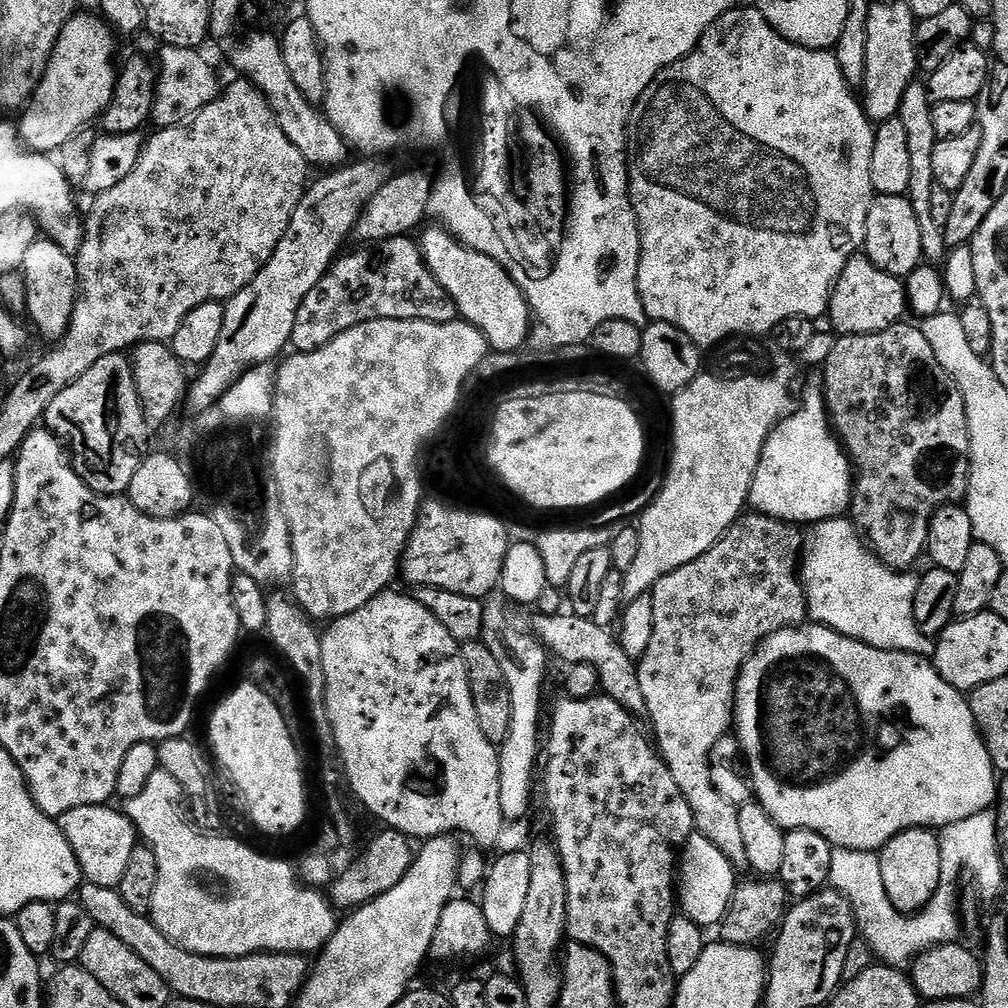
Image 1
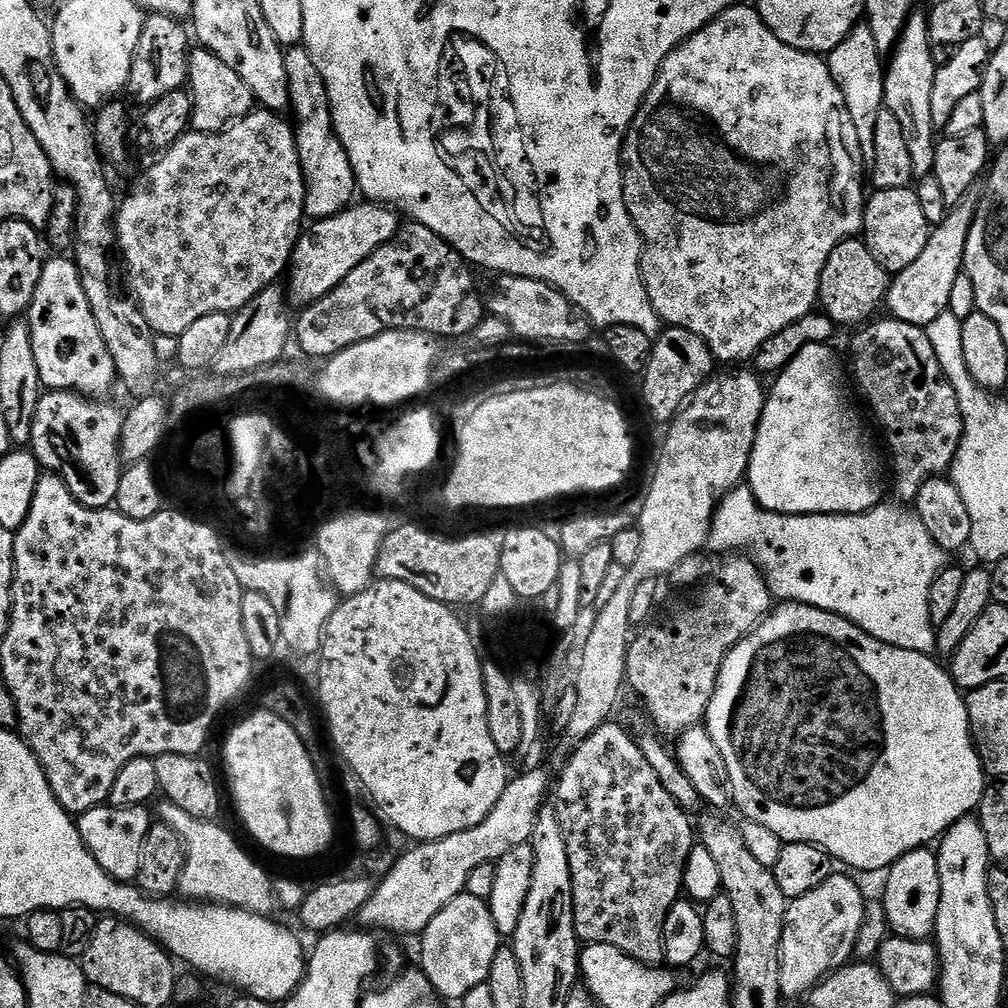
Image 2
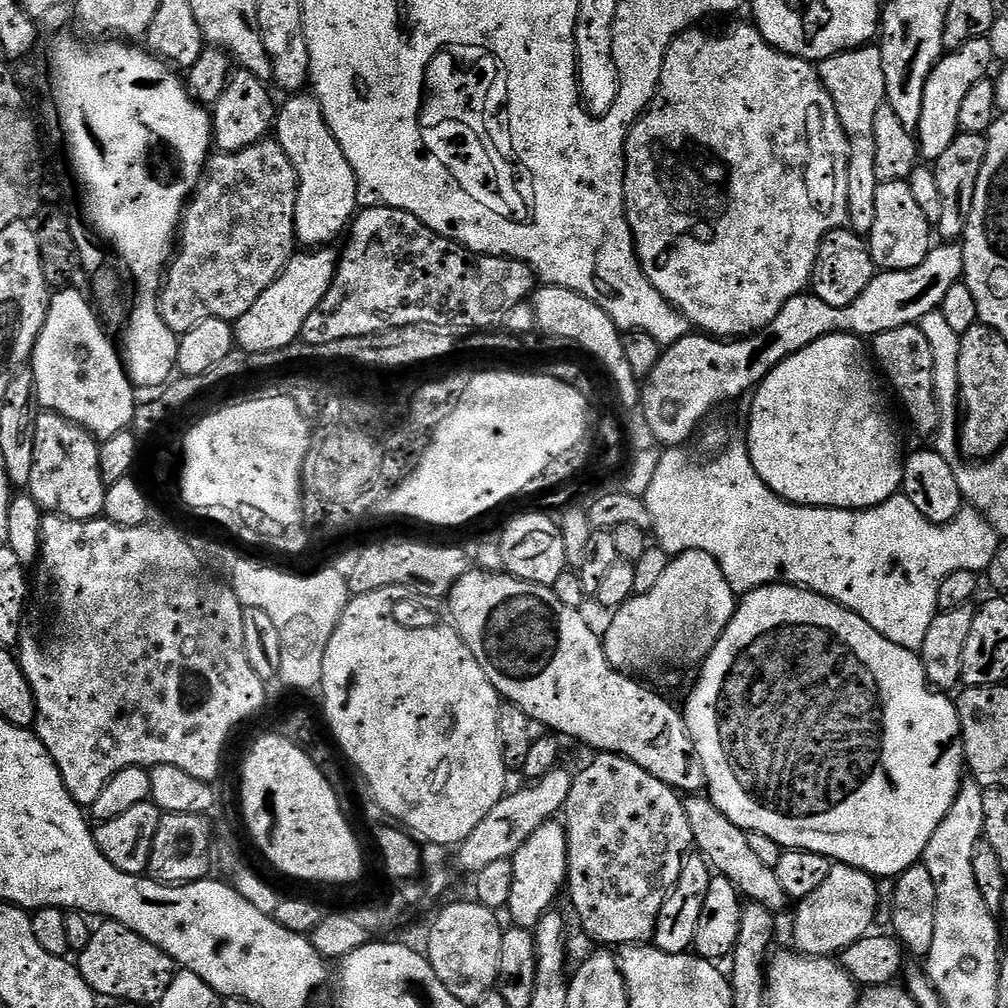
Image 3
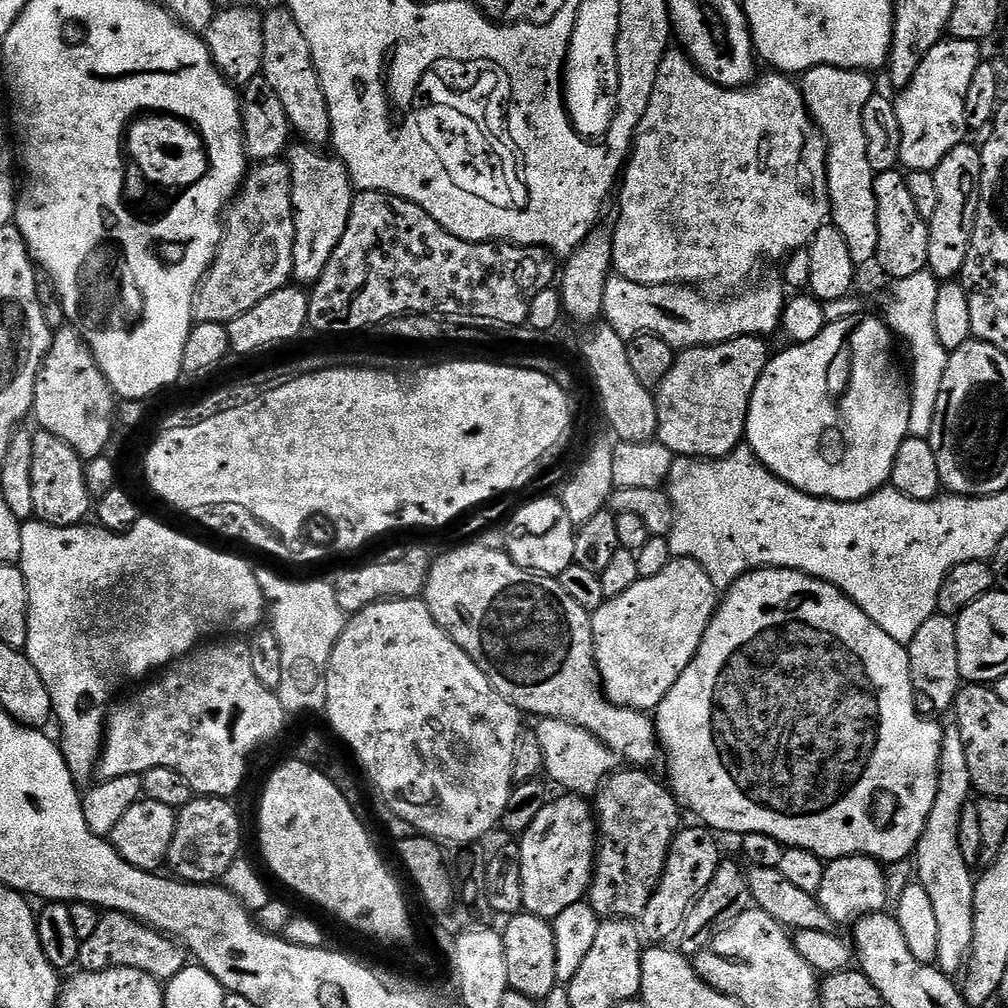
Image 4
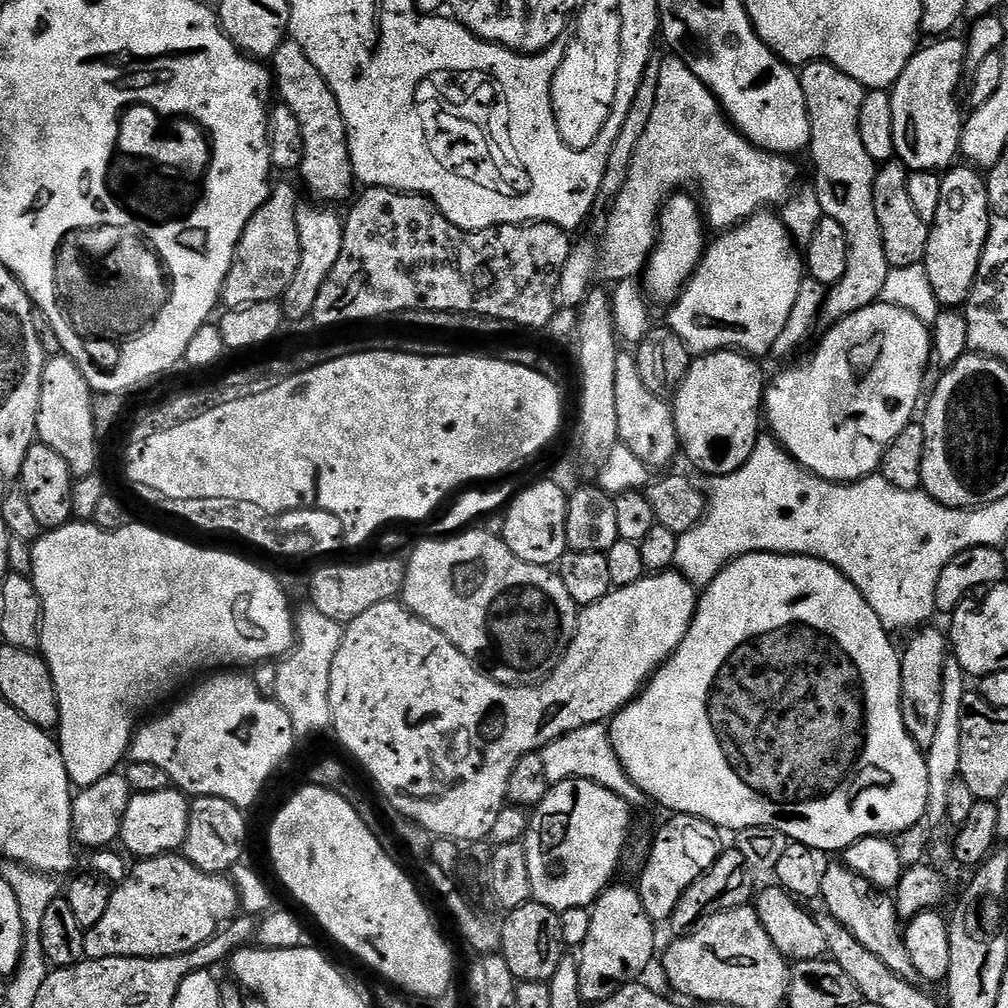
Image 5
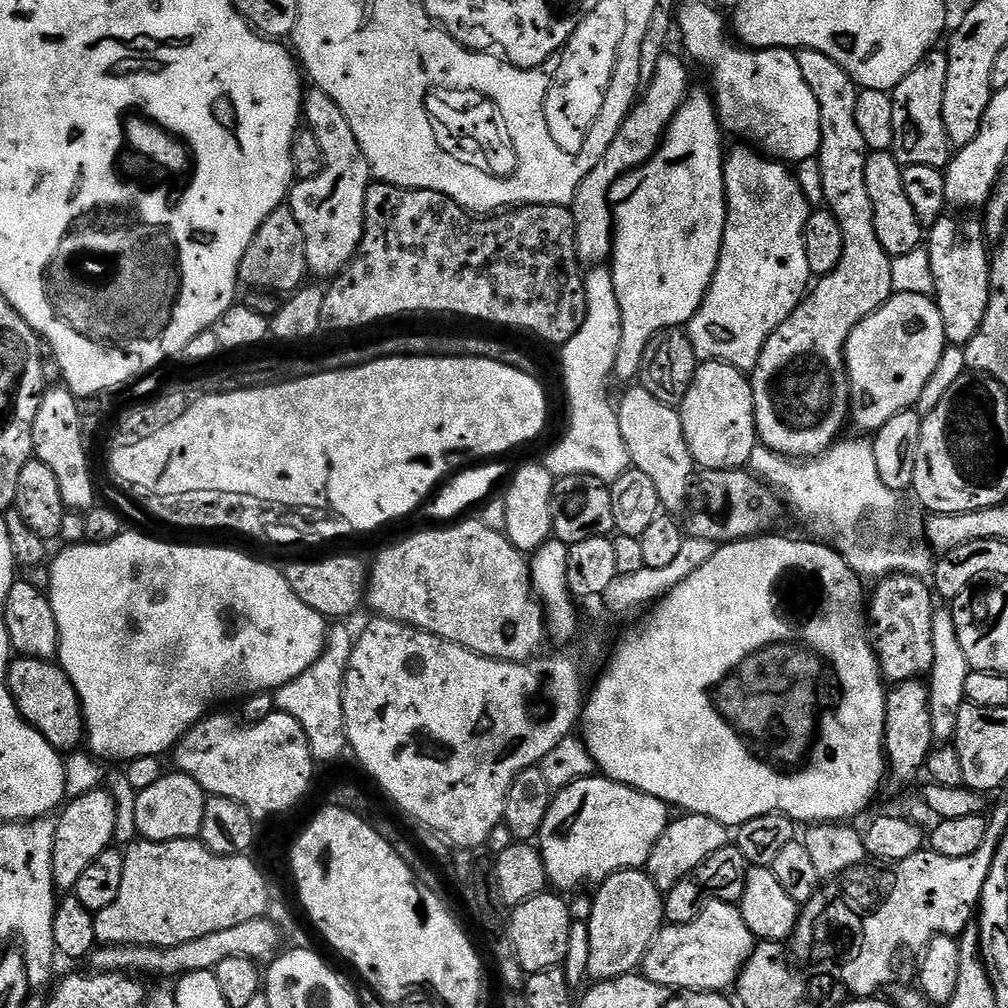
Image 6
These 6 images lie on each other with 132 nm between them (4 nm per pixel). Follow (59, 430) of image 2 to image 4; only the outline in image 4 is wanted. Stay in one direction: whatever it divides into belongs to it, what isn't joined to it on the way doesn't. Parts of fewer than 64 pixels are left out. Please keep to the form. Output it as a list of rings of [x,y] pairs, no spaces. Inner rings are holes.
[[[43,430],[32,437],[34,442],[34,467],[30,469],[30,482],[34,482],[35,519],[46,522],[50,526],[69,528],[75,524],[83,525],[84,520],[94,508],[90,490],[86,486],[84,473],[85,461],[62,438],[54,438],[54,434]]]

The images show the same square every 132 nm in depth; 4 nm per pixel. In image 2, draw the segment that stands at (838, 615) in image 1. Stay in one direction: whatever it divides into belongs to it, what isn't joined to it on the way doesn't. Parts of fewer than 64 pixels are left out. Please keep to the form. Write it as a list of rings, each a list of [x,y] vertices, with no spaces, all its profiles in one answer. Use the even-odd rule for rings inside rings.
[[[737,486],[724,495],[724,499],[721,500],[716,508],[716,513],[712,515],[712,528],[708,532],[708,544],[711,547],[716,547],[720,554],[747,554],[760,568],[760,573],[763,574],[764,580],[768,584],[768,589],[772,591],[773,597],[777,601],[805,604],[806,606],[814,606],[818,610],[833,612],[842,618],[846,618],[866,634],[870,634],[890,646],[901,648],[902,650],[914,650],[915,652],[932,656],[936,652],[936,628],[930,622],[930,610],[928,609],[930,586],[933,585],[934,578],[937,577],[941,569],[947,567],[948,560],[946,559],[948,559],[948,554],[930,538],[929,531],[926,530],[915,513],[912,513],[909,509],[908,511],[904,509],[907,507],[898,504],[893,504],[894,506],[892,506],[888,503],[881,502],[875,508],[871,508],[868,512],[863,512],[857,516],[823,516],[822,514],[788,516],[785,512],[767,512],[757,504],[754,494],[747,486]]]

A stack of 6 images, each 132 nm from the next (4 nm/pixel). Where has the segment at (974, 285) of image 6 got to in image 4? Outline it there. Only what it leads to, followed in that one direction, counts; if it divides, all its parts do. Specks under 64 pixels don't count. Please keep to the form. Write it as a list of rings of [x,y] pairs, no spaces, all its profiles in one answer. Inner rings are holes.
[[[971,142],[954,146],[954,150],[950,150],[950,154],[946,154],[942,162],[938,162],[932,177],[938,186],[938,210],[934,210],[934,218],[928,221],[930,254],[927,271],[935,274],[941,282],[952,282],[963,273],[966,254],[972,241],[972,227],[978,214],[982,186],[980,148]]]

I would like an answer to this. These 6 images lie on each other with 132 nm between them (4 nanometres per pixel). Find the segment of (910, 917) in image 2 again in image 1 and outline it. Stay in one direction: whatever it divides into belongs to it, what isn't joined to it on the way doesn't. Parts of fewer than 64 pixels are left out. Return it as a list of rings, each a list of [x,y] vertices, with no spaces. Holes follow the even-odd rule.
[[[911,828],[886,842],[878,853],[882,882],[890,902],[899,910],[915,914],[932,901],[940,886],[942,874],[942,854],[940,837],[935,831],[926,828]]]

